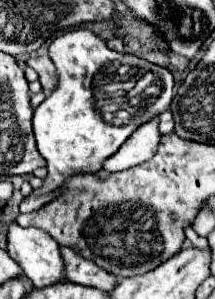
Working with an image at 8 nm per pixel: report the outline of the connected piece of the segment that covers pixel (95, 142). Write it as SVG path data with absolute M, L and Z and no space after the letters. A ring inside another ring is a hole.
M86 30L66 32L58 36L50 44L48 56L56 64L60 80L58 80L56 90L34 110L34 136L36 136L38 152L44 156L46 168L48 168L44 186L38 190L40 194L60 188L64 180L74 174L96 174L98 170L102 170L104 160L110 158L138 126L142 126L144 122L148 122L148 118L166 110L166 106L172 100L172 88L175 84L174 77L169 70L134 55L112 52L100 36L96 36L94 32L86 32ZM112 60L119 60L120 64L128 64L132 68L157 72L164 83L160 98L148 104L144 114L138 114L136 122L130 122L128 126L108 126L108 122L104 122L92 106L92 78Z

